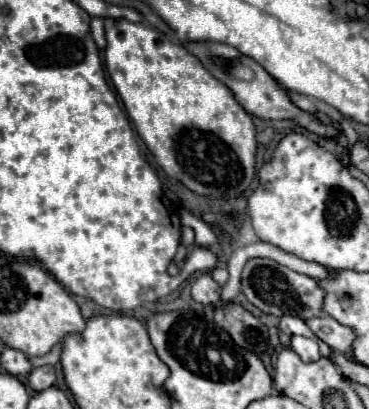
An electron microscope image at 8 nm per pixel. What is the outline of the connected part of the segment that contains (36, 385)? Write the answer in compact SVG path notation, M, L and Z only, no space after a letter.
M51 365L35 367L29 373L29 387L33 391L45 391L45 389L53 387L53 383L55 383L55 369Z

